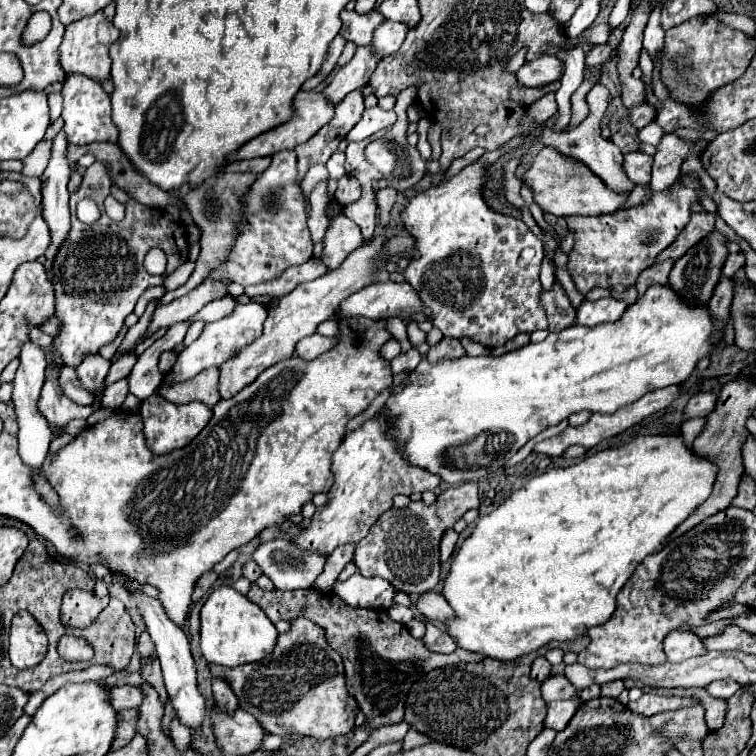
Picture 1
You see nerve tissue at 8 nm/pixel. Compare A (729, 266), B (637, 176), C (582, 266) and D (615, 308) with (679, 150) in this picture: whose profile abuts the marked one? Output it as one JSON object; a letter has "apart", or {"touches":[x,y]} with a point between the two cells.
{"A":"apart","B":{"touches":[651,171]},"C":{"touches":[669,188]},"D":"apart"}

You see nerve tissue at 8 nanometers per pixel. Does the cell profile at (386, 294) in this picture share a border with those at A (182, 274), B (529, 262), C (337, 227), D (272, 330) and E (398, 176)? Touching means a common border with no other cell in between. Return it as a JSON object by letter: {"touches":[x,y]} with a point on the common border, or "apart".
{"A":"apart","B":{"touches":[415,291]},"C":"apart","D":{"touches":[349,296]},"E":"apart"}

